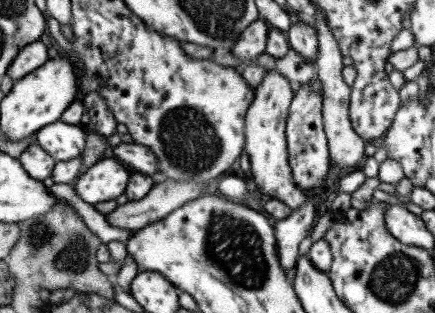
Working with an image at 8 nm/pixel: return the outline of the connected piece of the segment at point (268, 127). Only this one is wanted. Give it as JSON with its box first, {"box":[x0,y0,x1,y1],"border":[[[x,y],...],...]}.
{"box":[244,71,306,209],"border":[[[266,71],[262,83],[255,88],[254,100],[246,113],[244,152],[249,156],[250,173],[246,177],[250,185],[295,209],[305,203],[306,197],[292,176],[285,133],[288,111],[295,95],[293,86],[279,72]]]}

